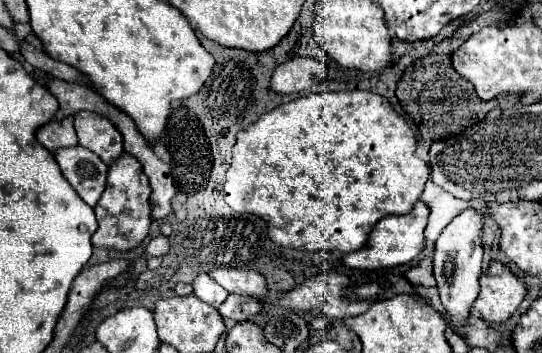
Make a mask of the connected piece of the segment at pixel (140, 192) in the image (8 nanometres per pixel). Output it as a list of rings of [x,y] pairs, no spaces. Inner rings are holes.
[[[122,154],[110,168],[108,168],[108,182],[102,198],[94,206],[96,218],[98,218],[98,230],[92,234],[92,244],[98,248],[116,248],[116,250],[132,250],[148,234],[148,228],[152,224],[150,218],[150,182],[148,176],[142,172],[140,162],[130,156]]]

